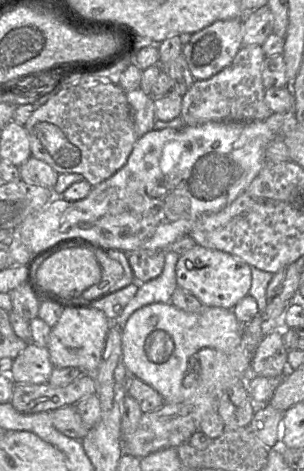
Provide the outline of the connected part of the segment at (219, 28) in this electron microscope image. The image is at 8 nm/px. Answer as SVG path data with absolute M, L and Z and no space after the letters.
M243 20L215 21L194 33L182 48L196 80L207 80L229 66L243 46Z

